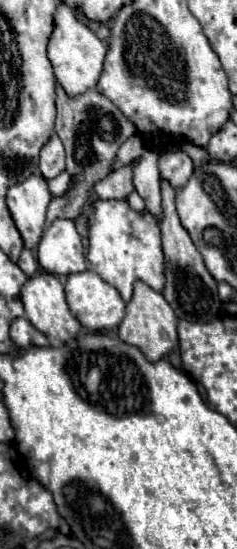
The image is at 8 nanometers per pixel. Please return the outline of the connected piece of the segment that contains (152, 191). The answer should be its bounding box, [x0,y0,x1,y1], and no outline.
[133,148,163,224]

